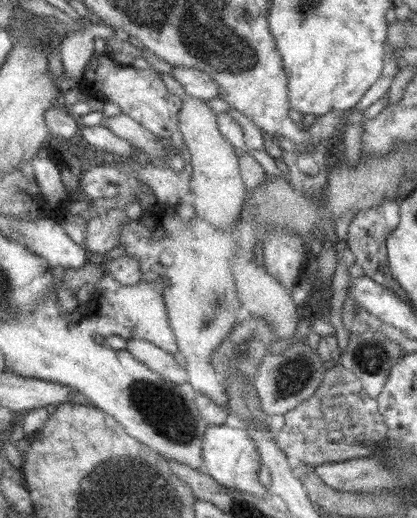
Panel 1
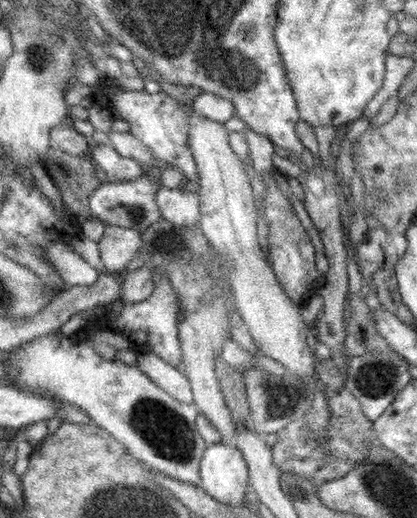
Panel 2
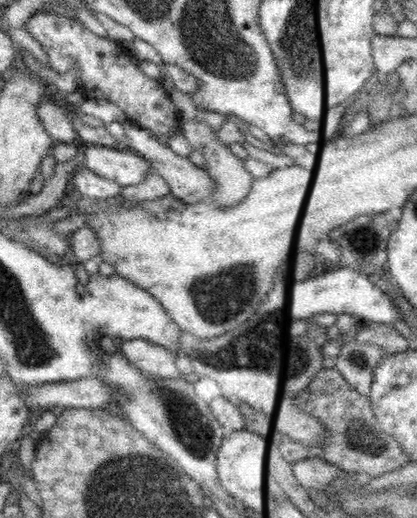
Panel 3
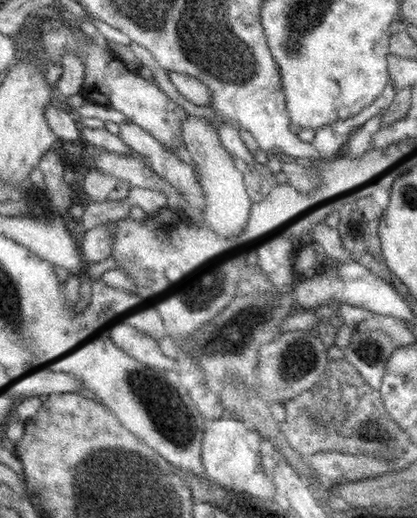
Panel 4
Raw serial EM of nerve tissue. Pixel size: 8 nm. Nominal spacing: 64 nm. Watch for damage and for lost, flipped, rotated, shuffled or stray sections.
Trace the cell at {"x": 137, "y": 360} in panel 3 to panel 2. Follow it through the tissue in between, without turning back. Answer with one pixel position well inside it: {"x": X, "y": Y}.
{"x": 169, "y": 378}

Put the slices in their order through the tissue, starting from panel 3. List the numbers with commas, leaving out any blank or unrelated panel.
3, 4, 1, 2

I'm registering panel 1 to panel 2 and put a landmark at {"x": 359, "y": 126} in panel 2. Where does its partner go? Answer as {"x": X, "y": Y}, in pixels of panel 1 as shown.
{"x": 355, "y": 113}

